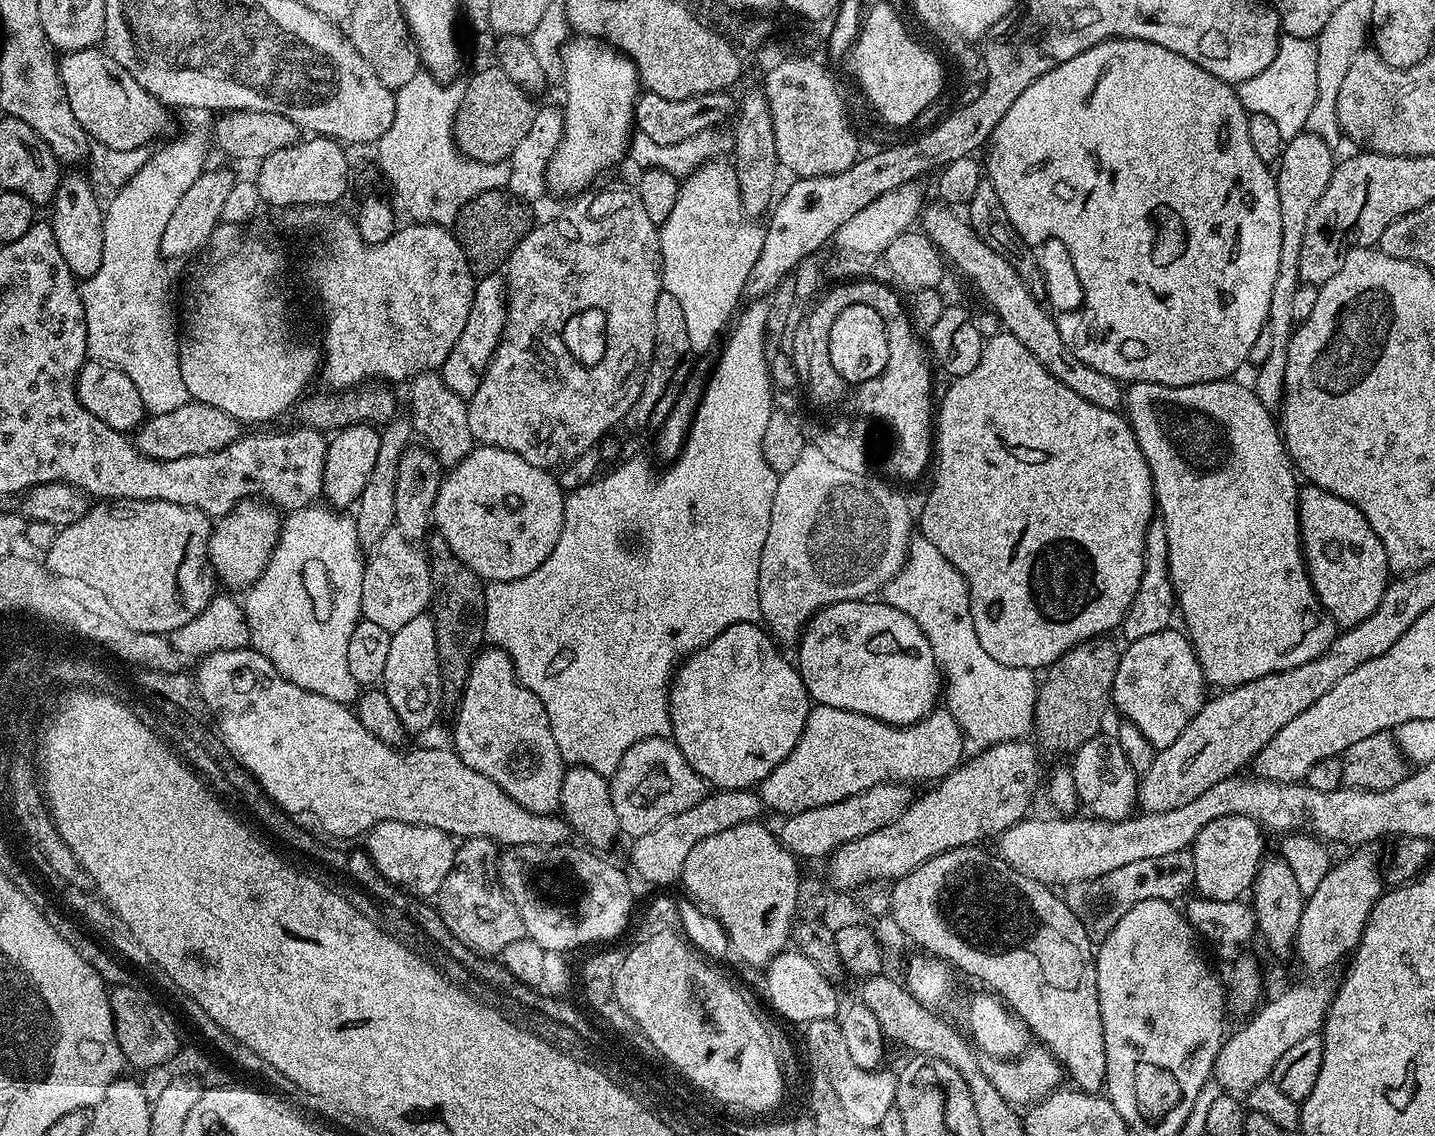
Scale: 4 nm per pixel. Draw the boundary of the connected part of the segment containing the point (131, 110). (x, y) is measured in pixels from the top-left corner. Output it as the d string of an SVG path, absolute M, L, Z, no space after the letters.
M99 47L66 52L59 57L60 81L66 90L66 98L70 98L70 110L74 110L74 118L86 130L86 134L93 141L101 144L104 150L134 150L143 144L151 145L155 136L160 136L168 128L169 109L154 98L131 76L121 64L114 62L114 58L107 51Z

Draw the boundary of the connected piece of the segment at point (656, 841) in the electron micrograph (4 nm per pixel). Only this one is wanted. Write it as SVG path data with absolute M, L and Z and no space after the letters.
M716 790L705 795L702 802L698 802L690 810L682 810L682 814L674 814L662 822L662 826L654 826L650 834L642 834L631 841L632 844L632 868L648 884L672 884L680 880L682 866L686 866L686 858L690 850L702 838L710 838L722 830L728 830L738 824L745 824L747 820L760 820L765 811L764 804L760 800L759 791L756 790Z

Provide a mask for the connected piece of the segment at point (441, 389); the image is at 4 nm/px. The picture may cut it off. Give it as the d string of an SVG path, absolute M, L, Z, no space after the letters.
M439 371L419 372L411 377L412 389L408 400L412 403L410 411L413 429L418 433L426 447L437 457L441 465L455 466L467 458L474 447L470 434L470 418L465 397L454 394L450 386L440 377Z

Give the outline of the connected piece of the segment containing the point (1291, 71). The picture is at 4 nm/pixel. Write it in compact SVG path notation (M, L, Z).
M1281 35L1278 54L1274 54L1274 62L1249 80L1235 85L1238 98L1249 114L1267 114L1282 133L1285 142L1293 140L1308 127L1310 106L1314 106L1314 98L1318 90L1318 54L1313 41Z

